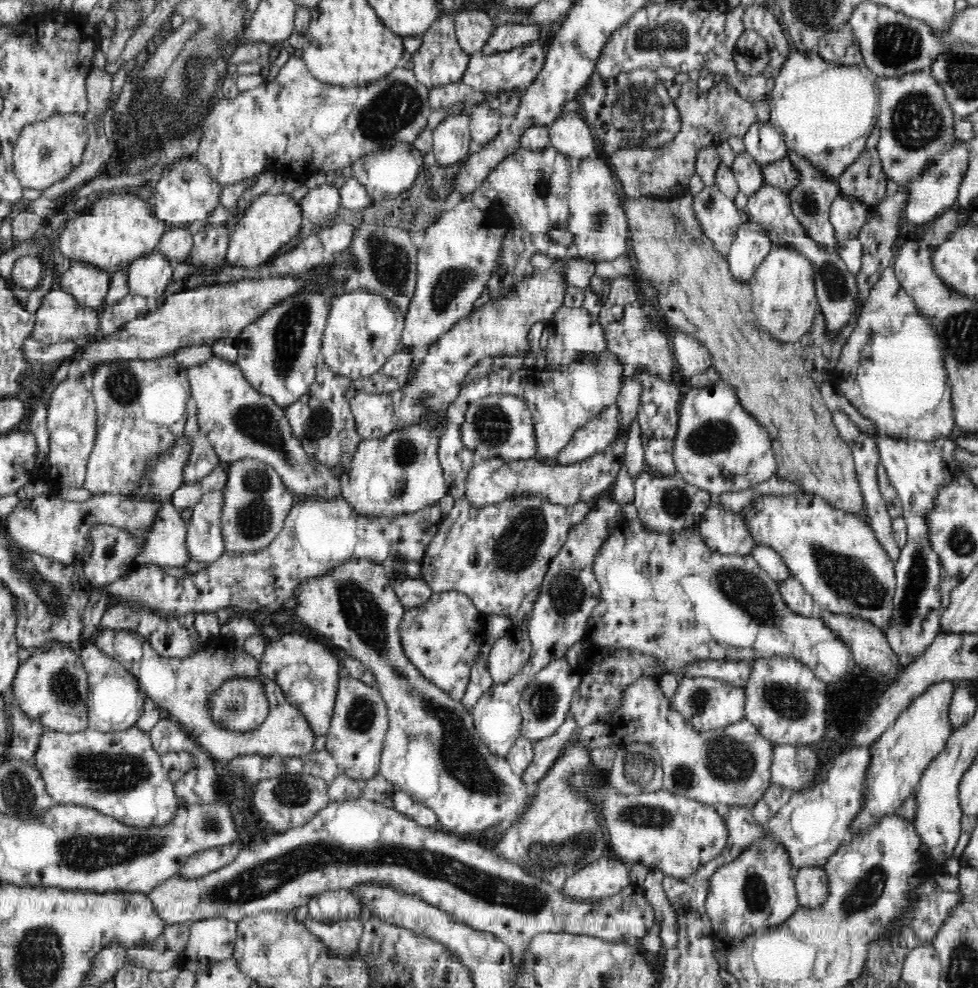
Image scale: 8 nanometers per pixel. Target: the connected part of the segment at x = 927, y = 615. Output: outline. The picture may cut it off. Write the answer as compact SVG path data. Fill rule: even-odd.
M881 432L875 434L882 466L892 486L898 491L902 513L907 524L907 543L894 562L895 591L892 616L885 636L892 653L897 656L899 676L906 673L920 654L939 636L940 616L943 612L942 576L944 573L938 553L930 540L928 514L936 510L938 494L962 473L955 458L956 444L948 438L934 442L894 439Z

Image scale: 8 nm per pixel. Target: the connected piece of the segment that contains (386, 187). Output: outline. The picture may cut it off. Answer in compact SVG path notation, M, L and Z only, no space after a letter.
M400 142L394 147L362 156L352 164L355 179L366 186L368 194L374 198L374 205L382 201L394 200L402 192L409 190L415 183L420 172L424 169L424 156L413 143Z

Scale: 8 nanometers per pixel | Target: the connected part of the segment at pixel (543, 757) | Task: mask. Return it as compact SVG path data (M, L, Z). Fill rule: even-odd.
M567 716L564 724L561 724L553 736L548 739L534 742L534 758L532 764L522 774L522 779L530 786L537 784L546 778L550 768L558 762L565 749L569 746L569 740L574 736L577 724Z

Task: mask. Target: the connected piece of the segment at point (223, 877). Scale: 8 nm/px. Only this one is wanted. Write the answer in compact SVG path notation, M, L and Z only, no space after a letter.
M356 796L330 801L306 824L278 832L278 836L272 836L266 842L244 848L228 866L216 872L204 873L199 877L184 877L176 873L152 888L147 895L156 914L166 925L184 922L191 924L216 917L237 923L245 916L260 911L293 913L296 907L307 905L313 896L322 891L352 890L352 886L360 882L389 884L397 886L397 890L418 893L424 901L444 909L460 923L495 934L510 947L514 966L521 961L525 946L536 933L580 934L641 948L642 938L653 928L656 918L654 905L648 901L643 887L629 885L618 894L596 899L566 895L565 890L528 873L522 865L506 859L502 853L482 847L466 837L444 832L438 827L420 825L406 813L398 812L394 807L390 808L374 799Z

